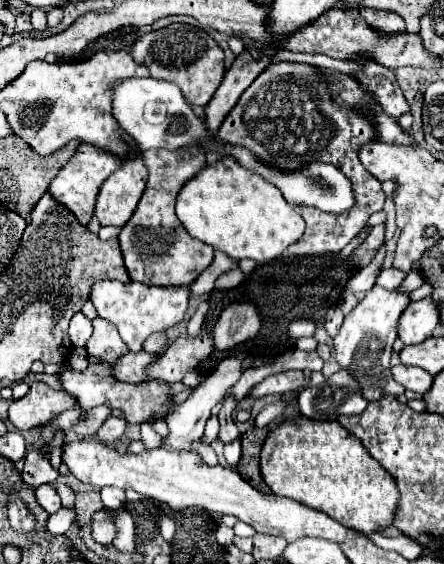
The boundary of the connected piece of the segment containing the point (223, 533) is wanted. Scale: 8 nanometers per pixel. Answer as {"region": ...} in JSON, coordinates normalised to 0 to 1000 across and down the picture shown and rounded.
{"region":[[[495,929],[491,940],[486,940],[486,957],[491,957],[491,965],[495,965],[495,968],[518,968],[518,965],[523,965],[523,954],[527,954],[527,940],[514,936],[514,933],[505,933],[505,929]]]}

